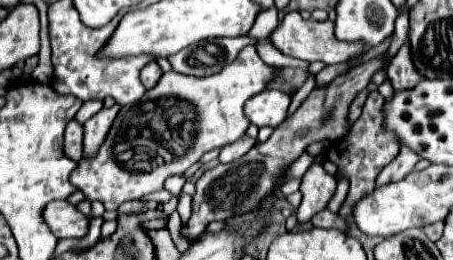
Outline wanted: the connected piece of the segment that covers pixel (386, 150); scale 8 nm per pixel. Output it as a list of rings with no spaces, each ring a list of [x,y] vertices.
[[[371,92],[367,102],[365,102],[365,106],[363,106],[363,114],[353,124],[353,128],[350,128],[347,137],[337,141],[337,146],[332,146],[333,150],[327,150],[327,160],[337,164],[337,168],[339,168],[337,178],[347,176],[351,180],[351,188],[349,188],[347,200],[345,200],[343,208],[339,210],[339,216],[343,216],[343,218],[349,216],[349,204],[355,204],[357,200],[361,200],[361,196],[373,192],[377,174],[399,152],[397,136],[391,130],[385,130],[385,124],[383,124],[383,102],[385,100],[383,100],[383,96],[379,92]]]

